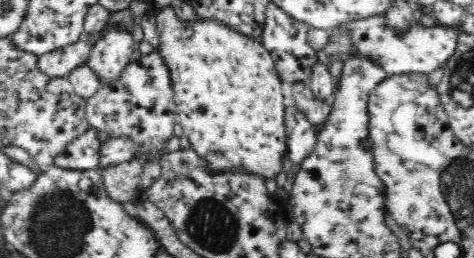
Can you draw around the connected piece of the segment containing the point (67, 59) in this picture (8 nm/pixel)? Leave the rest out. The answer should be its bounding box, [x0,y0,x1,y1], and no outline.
[38,39,92,78]

